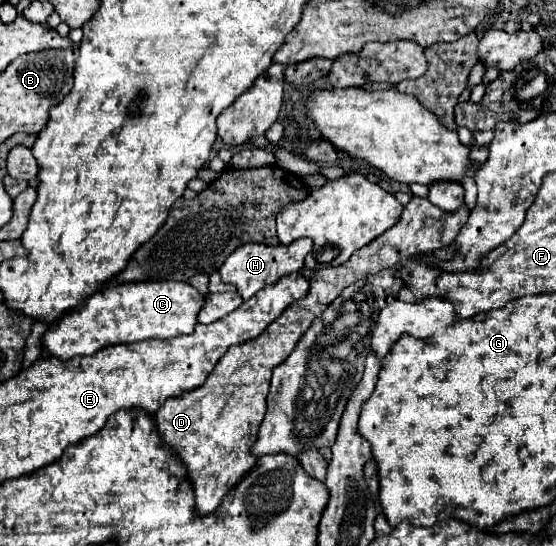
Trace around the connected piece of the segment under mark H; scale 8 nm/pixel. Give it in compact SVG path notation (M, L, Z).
M297 239L289 245L277 245L277 247L269 247L269 245L261 245L261 243L241 245L221 265L221 269L219 269L221 281L235 285L237 293L241 293L243 299L251 299L257 291L261 291L267 285L277 283L283 275L299 271L303 267L305 255L311 251L311 245L313 245L313 241L309 241L309 239Z

